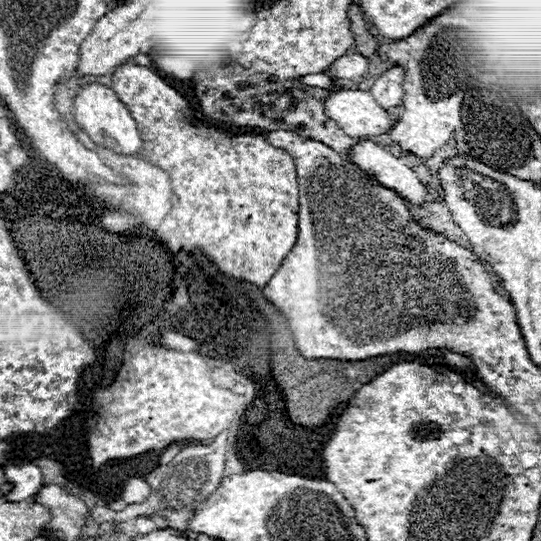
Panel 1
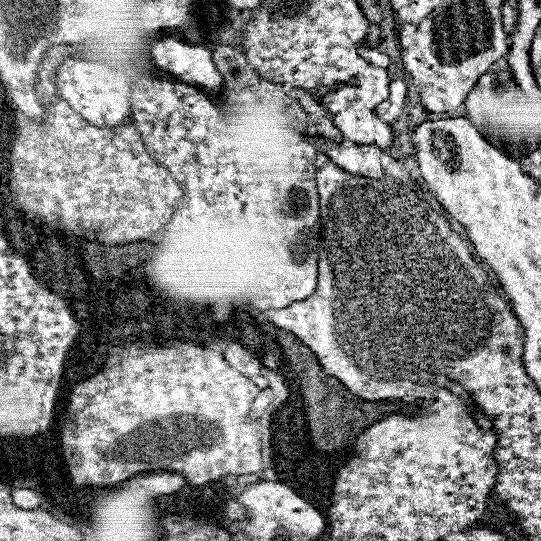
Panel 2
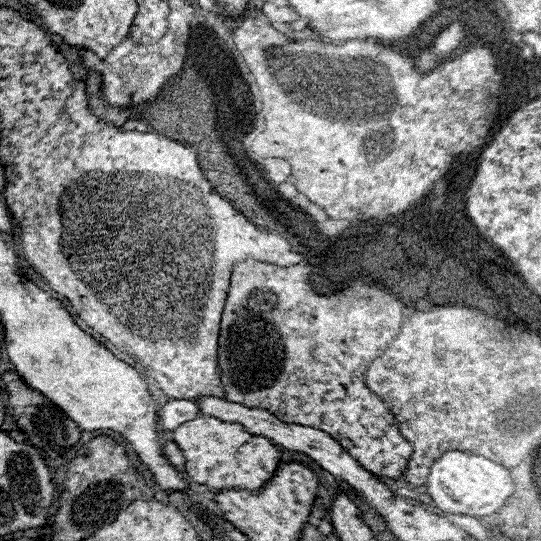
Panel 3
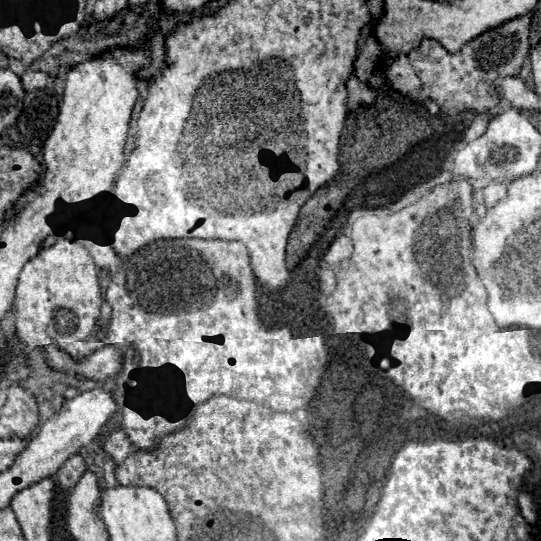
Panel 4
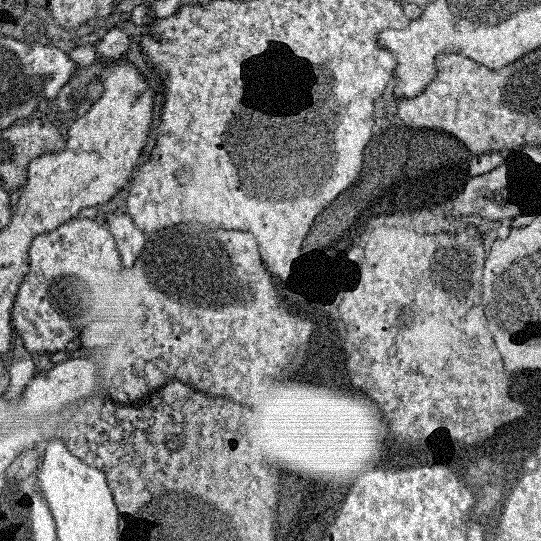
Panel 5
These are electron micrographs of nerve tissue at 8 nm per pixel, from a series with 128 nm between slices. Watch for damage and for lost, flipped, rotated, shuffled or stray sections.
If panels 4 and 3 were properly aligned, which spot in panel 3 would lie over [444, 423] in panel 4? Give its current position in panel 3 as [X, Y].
[470, 157]

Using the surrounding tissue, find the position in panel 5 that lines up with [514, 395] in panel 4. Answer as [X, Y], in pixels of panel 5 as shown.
[482, 422]

